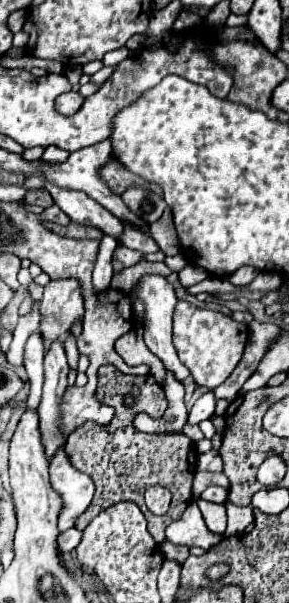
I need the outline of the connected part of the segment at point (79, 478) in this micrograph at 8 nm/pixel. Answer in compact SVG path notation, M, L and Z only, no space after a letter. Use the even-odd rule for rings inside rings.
M62 446L58 448L58 452L54 452L50 460L50 482L54 490L62 496L62 512L58 514L58 530L68 530L74 526L76 518L88 508L94 496L92 478L72 467Z

